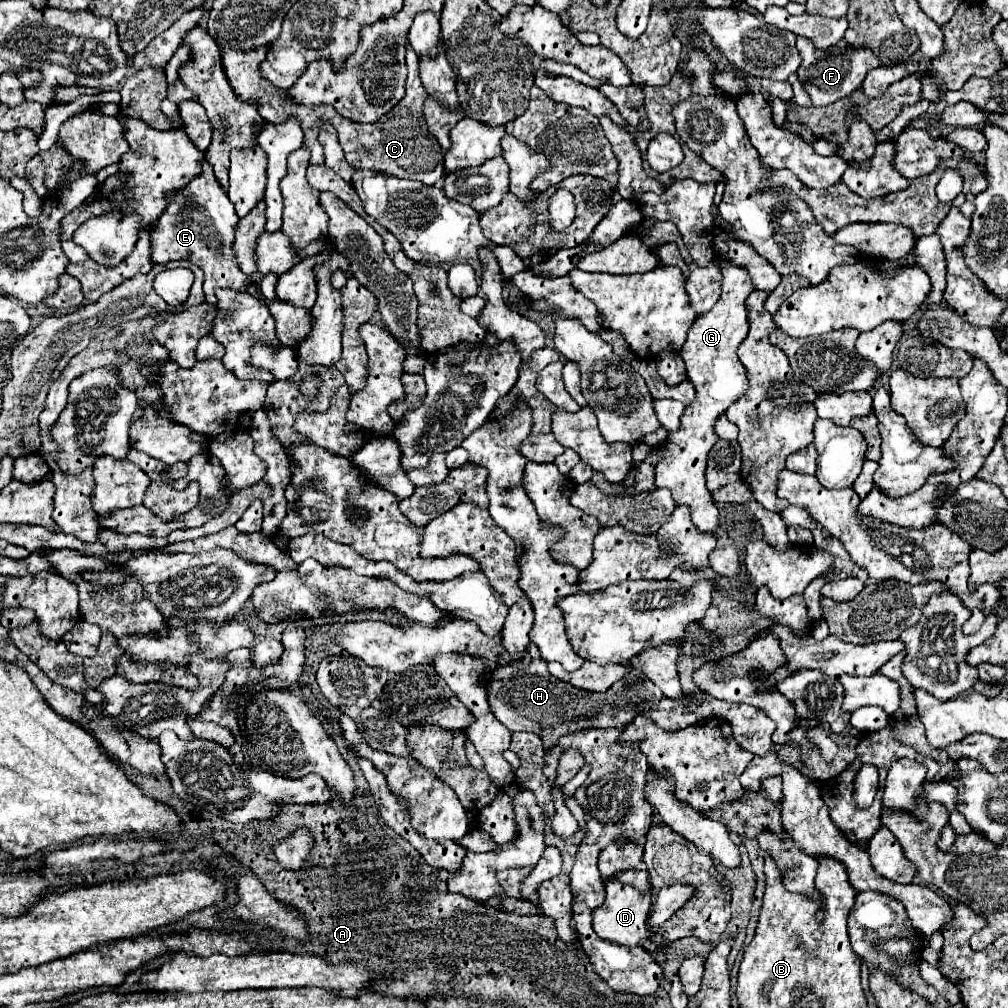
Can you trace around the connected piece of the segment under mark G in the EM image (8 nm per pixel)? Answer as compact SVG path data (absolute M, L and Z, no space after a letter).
M714 256L714 264L722 274L722 296L714 304L714 308L696 318L696 322L688 330L688 338L680 350L680 356L686 364L688 378L696 388L696 400L682 414L682 424L674 434L668 434L664 444L664 458L656 466L656 486L668 488L676 504L686 504L690 508L690 518L700 532L718 534L718 508L706 488L704 470L706 458L712 450L718 436L712 426L714 420L728 410L742 394L748 390L746 368L736 356L738 346L748 336L748 316L746 316L746 298L754 290L754 284L748 276L746 268L732 264L724 256Z

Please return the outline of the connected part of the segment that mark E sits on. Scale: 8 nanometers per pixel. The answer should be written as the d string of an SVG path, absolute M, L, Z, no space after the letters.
M202 160L202 174L192 178L182 190L166 194L166 208L160 218L154 222L154 244L152 258L156 264L166 264L170 260L190 260L200 266L204 272L204 294L206 302L214 304L214 288L232 288L232 290L250 290L254 296L260 296L256 290L248 288L250 278L234 266L234 226L238 216L234 204L222 190L220 182L214 176L208 160Z

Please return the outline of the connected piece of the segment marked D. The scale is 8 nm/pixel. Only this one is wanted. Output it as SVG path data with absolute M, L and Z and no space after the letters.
M608 882L604 902L592 912L594 932L608 942L616 942L630 948L640 946L650 936L646 928L648 906L650 906L650 898L646 898L644 894L638 894L638 890L630 890L630 886L618 886L618 882Z

